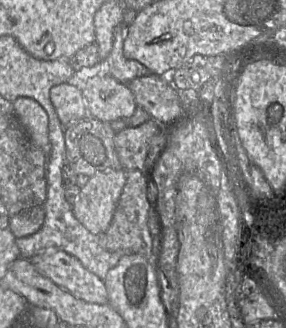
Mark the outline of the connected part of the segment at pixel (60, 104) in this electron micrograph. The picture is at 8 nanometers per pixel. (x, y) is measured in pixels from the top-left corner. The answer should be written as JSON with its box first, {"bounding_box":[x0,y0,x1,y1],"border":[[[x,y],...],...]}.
{"bounding_box":[50,82,88,127],"border":[[[68,82],[53,86],[50,99],[64,127],[88,115],[82,90]]]}

